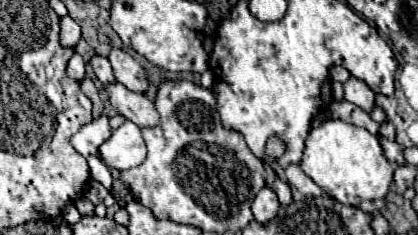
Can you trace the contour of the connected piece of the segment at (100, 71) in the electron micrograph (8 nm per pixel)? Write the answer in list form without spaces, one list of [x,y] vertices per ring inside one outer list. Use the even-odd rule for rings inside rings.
[[[93,56],[93,58],[91,58],[91,66],[93,66],[93,72],[95,72],[95,76],[101,80],[103,86],[109,86],[109,84],[115,82],[115,74],[113,74],[113,68],[111,68],[111,64],[109,64],[107,58],[103,58],[103,56]]]

